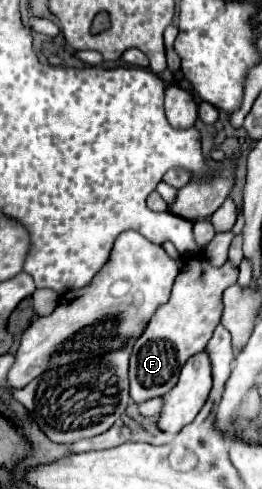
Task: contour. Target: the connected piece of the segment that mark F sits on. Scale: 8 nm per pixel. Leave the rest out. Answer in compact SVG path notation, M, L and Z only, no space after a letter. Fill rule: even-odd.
M205 257L185 259L185 269L177 275L177 279L173 283L171 299L155 311L147 329L143 331L143 335L133 345L131 361L129 361L129 383L131 383L131 397L135 403L165 395L167 389L177 383L179 369L185 363L185 359L207 347L207 341L211 339L211 333L221 319L221 295L229 285L233 285L237 281L237 275L239 275L239 267L235 267L229 259L221 267L211 265Z

